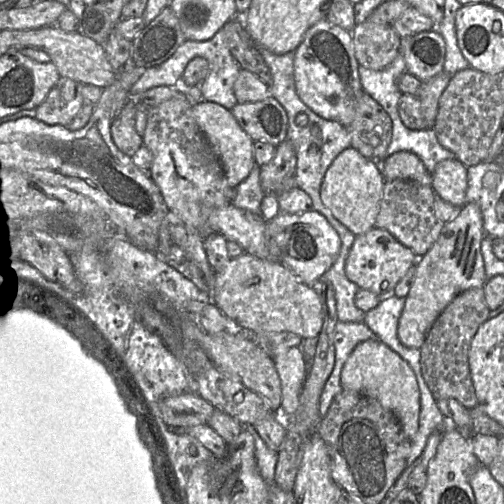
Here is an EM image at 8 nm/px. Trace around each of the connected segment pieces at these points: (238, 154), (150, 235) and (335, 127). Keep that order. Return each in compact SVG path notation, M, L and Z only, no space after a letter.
M201 101L194 104L192 114L211 149L217 156L228 185L231 189L234 189L250 174L256 164L253 155L253 140L241 128L230 110L217 103Z
M129 62L117 71L114 82L102 89L88 123L80 130L49 125L28 116L14 121L2 120L1 125L8 125L10 136L6 151L1 155L16 163L16 171L92 199L105 210L119 235L125 234L138 247L151 251L158 246L159 228L169 210L148 172L138 168L131 157L116 146L111 136L116 104L128 97L131 87L146 70Z
M312 112L310 115L310 123L314 123L319 127L322 137L322 162L331 165L336 156L344 149L351 146L351 137L347 128L336 121L319 119Z

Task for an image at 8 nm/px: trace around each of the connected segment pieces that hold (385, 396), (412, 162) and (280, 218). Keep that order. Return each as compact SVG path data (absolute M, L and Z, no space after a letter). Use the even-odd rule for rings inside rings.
M378 338L359 343L351 352L341 371L343 389L355 391L377 400L398 419L410 440L419 427L420 392L415 375L406 361Z
M398 151L387 156L381 161L378 169L385 182L403 179L421 184L432 183L432 174L427 171L417 155L408 151Z
M314 210L299 214L279 212L273 219L266 221L265 238L272 261L280 261L307 284L317 282L331 268L341 247L336 230Z

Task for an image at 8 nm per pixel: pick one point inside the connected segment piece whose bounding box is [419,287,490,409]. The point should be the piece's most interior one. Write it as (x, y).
(444, 364)

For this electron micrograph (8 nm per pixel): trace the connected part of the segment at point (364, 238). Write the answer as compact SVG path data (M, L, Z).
M373 227L367 232L356 235L346 259L347 278L359 288L369 290L380 297L394 295L397 283L407 271L416 265L418 257L414 252L399 242L387 230Z

